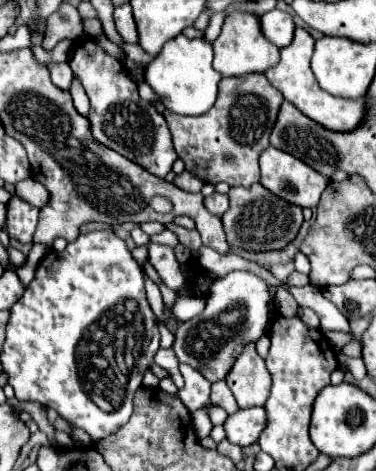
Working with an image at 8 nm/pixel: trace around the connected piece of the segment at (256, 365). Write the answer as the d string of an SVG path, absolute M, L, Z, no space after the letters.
M248 343L248 347L244 347L244 351L238 355L226 383L232 389L240 409L264 407L272 379L268 375L264 359L256 353L254 343Z

